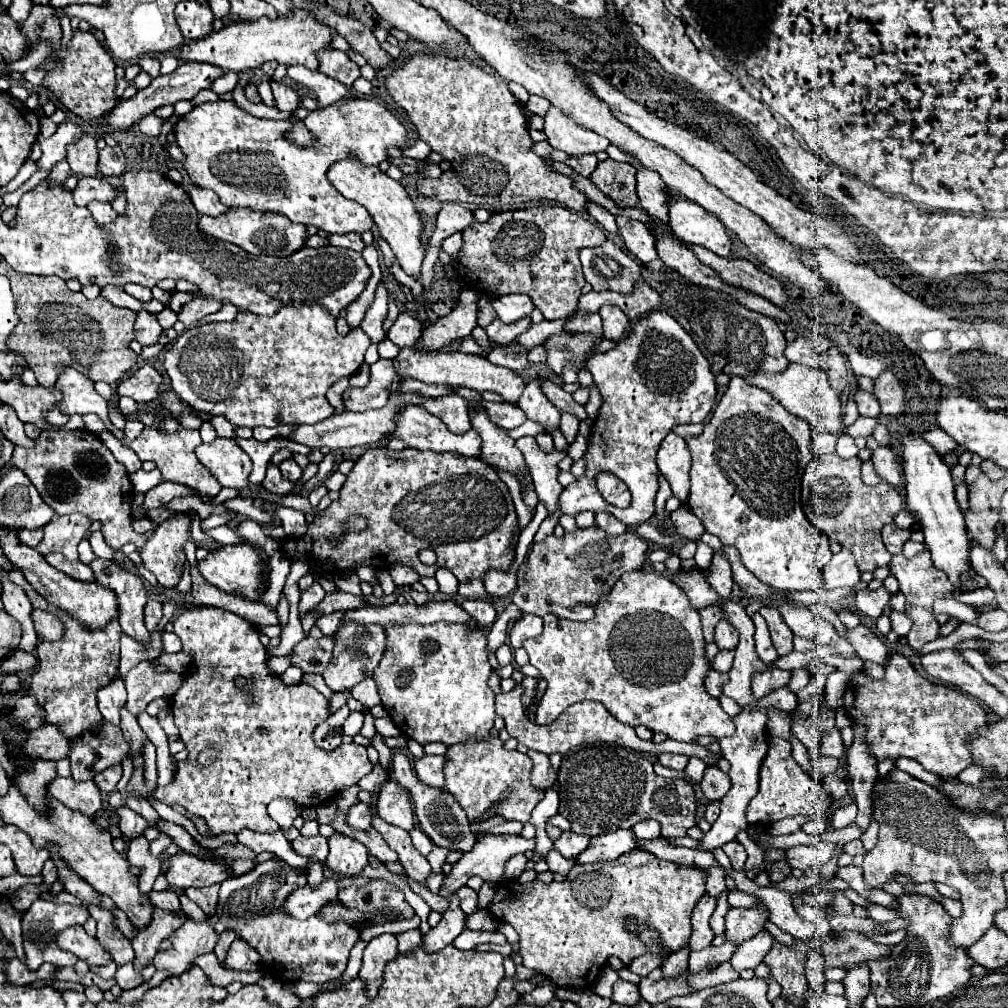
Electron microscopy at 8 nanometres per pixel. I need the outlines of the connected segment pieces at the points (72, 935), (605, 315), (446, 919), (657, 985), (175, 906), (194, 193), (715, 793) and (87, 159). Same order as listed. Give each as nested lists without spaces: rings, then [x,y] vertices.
[[[81,925],[63,931],[63,935],[59,935],[57,939],[57,945],[65,951],[75,953],[87,965],[109,965],[113,961],[109,951],[105,951],[95,937],[89,937]]]
[[[601,307],[599,315],[603,319],[603,333],[605,339],[621,339],[621,335],[625,333],[629,319],[627,315],[623,315],[623,311],[619,311],[619,307]]]
[[[451,895],[449,899],[451,909],[447,913],[443,913],[443,919],[439,921],[437,927],[433,927],[427,935],[423,935],[423,951],[425,953],[437,953],[443,947],[451,945],[453,939],[463,931],[463,923],[465,923],[465,913],[459,909],[459,899],[457,895]]]
[[[685,969],[683,973],[679,973],[677,977],[671,977],[671,979],[665,979],[663,977],[659,981],[651,981],[651,979],[643,977],[641,983],[639,983],[641,997],[645,1001],[649,1001],[651,1005],[655,1005],[655,1003],[669,1001],[671,997],[695,993],[695,989],[689,985],[689,975],[693,975],[693,973],[689,969]]]
[[[171,889],[167,891],[151,891],[151,903],[155,903],[155,907],[159,909],[165,909],[165,911],[179,911],[181,905],[179,905],[179,895]]]
[[[193,187],[193,189],[189,189],[189,197],[191,197],[195,209],[197,209],[201,215],[211,215],[211,217],[215,217],[215,215],[221,215],[221,213],[227,211],[227,209],[223,207],[223,203],[219,203],[219,197],[217,197],[213,191],[209,191],[209,189]]]
[[[709,765],[705,775],[703,775],[703,781],[701,781],[701,789],[703,793],[709,797],[709,799],[723,799],[725,793],[729,791],[731,787],[731,779],[727,773],[723,773],[719,767],[715,765]]]
[[[83,133],[75,143],[67,147],[67,161],[71,169],[81,177],[93,177],[97,173],[97,147],[95,139]]]

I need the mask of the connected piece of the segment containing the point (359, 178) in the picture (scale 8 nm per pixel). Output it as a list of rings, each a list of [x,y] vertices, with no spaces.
[[[355,159],[335,163],[327,175],[329,175],[329,181],[335,185],[335,189],[345,195],[345,199],[357,201],[359,205],[367,207],[367,211],[371,213],[373,221],[379,227],[381,237],[391,245],[403,271],[407,275],[411,275],[413,279],[419,279],[421,263],[425,259],[425,249],[421,243],[423,221],[421,221],[421,215],[419,215],[415,203],[405,193],[403,185],[399,181],[393,181],[391,177],[387,177],[383,171],[379,171],[379,167],[363,167]]]

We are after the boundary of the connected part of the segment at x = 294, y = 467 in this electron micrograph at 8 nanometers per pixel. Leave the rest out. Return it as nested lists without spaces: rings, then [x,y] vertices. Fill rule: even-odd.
[[[287,459],[287,461],[283,461],[283,463],[279,465],[279,469],[281,469],[283,477],[285,477],[285,479],[289,479],[291,483],[297,483],[297,481],[301,479],[301,475],[303,475],[301,467],[299,467],[299,465],[297,465],[293,459]]]

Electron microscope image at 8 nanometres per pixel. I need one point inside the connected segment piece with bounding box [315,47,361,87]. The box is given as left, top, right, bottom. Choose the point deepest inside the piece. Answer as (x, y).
(333, 63)

